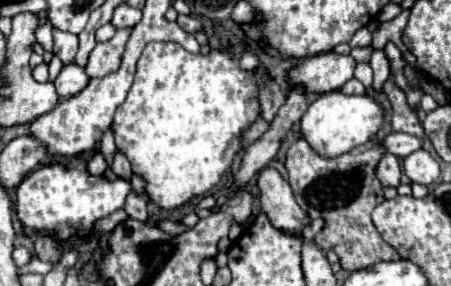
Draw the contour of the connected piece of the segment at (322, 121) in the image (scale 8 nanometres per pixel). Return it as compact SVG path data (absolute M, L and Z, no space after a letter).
M330 91L312 101L300 119L302 139L322 157L338 157L366 143L382 127L382 105L370 95L344 95L342 91Z

